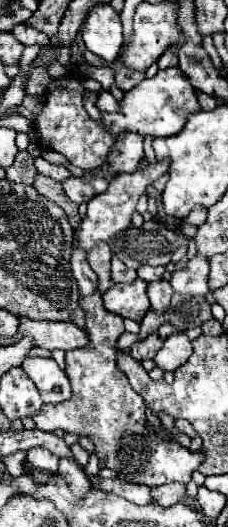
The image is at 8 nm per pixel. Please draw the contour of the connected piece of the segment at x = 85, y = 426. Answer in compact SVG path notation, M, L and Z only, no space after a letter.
M100 244L88 254L88 262L100 278L98 292L80 300L86 312L88 346L66 352L66 374L72 384L72 398L60 404L46 404L40 414L34 416L36 428L44 432L64 430L76 436L88 436L94 442L94 454L112 468L120 480L134 484L146 484L150 488L168 482L190 482L190 474L202 464L202 452L190 452L188 448L162 440L146 426L146 404L138 392L134 392L126 376L116 368L116 340L124 332L122 316L108 312L102 306L102 294L112 286L110 278L110 246Z

